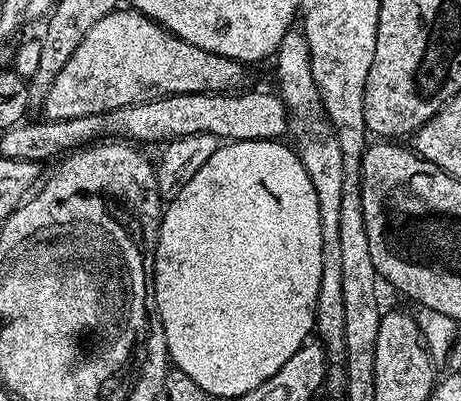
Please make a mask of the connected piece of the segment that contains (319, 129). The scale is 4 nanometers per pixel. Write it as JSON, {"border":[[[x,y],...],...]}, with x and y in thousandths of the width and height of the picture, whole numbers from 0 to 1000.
{"border":[[[629,72],[601,115],[601,217],[633,299],[631,337],[644,344],[640,374],[653,397],[675,461],[683,461],[683,494],[692,501],[692,581],[701,591],[701,691],[688,743],[683,825],[716,888],[738,888],[748,873],[744,840],[744,661],[735,601],[735,519],[744,504],[744,372],[735,342],[705,282],[696,234],[675,177],[675,132],[651,75]]]}

